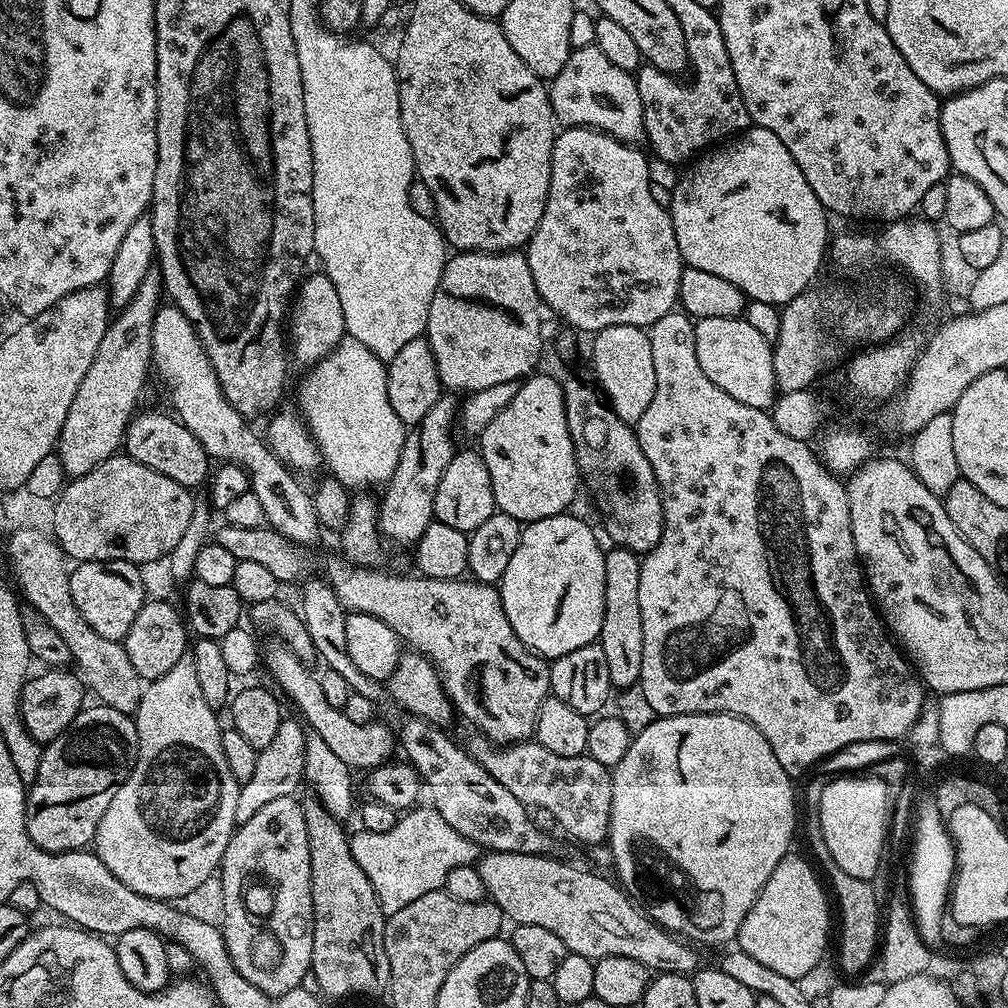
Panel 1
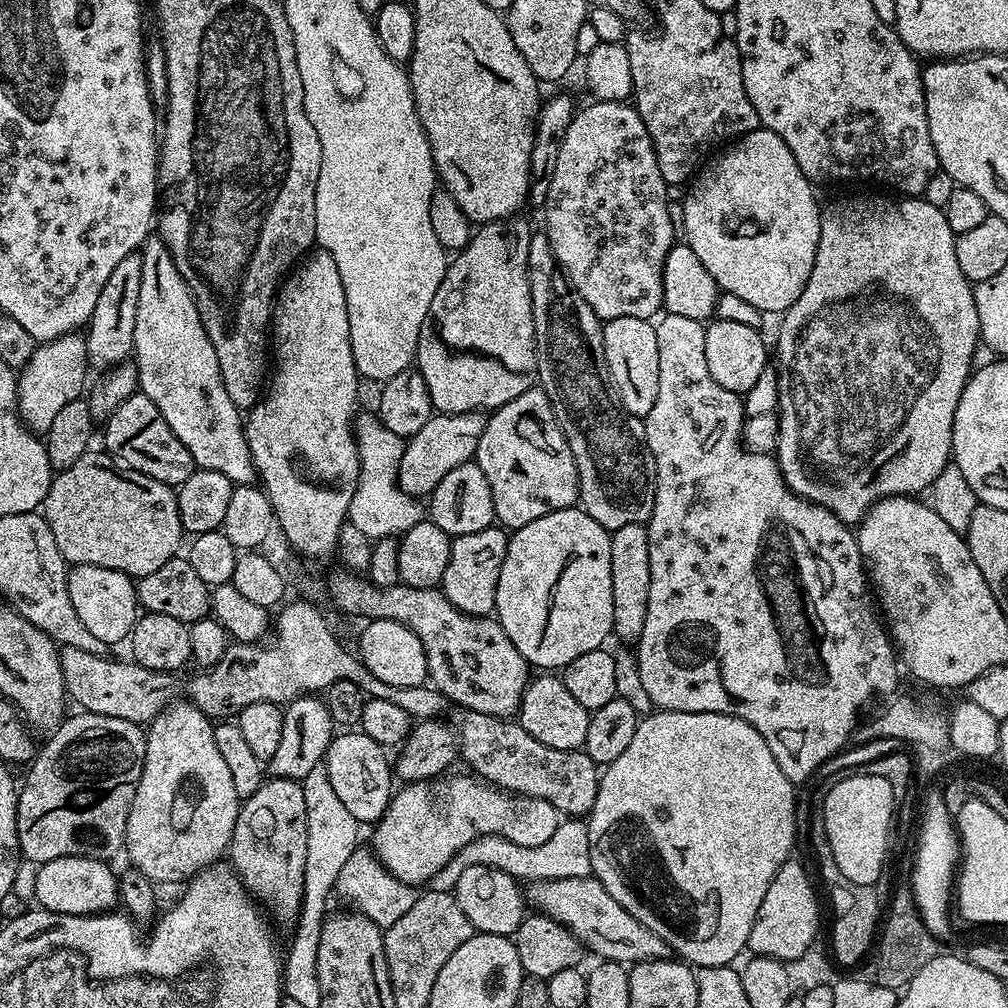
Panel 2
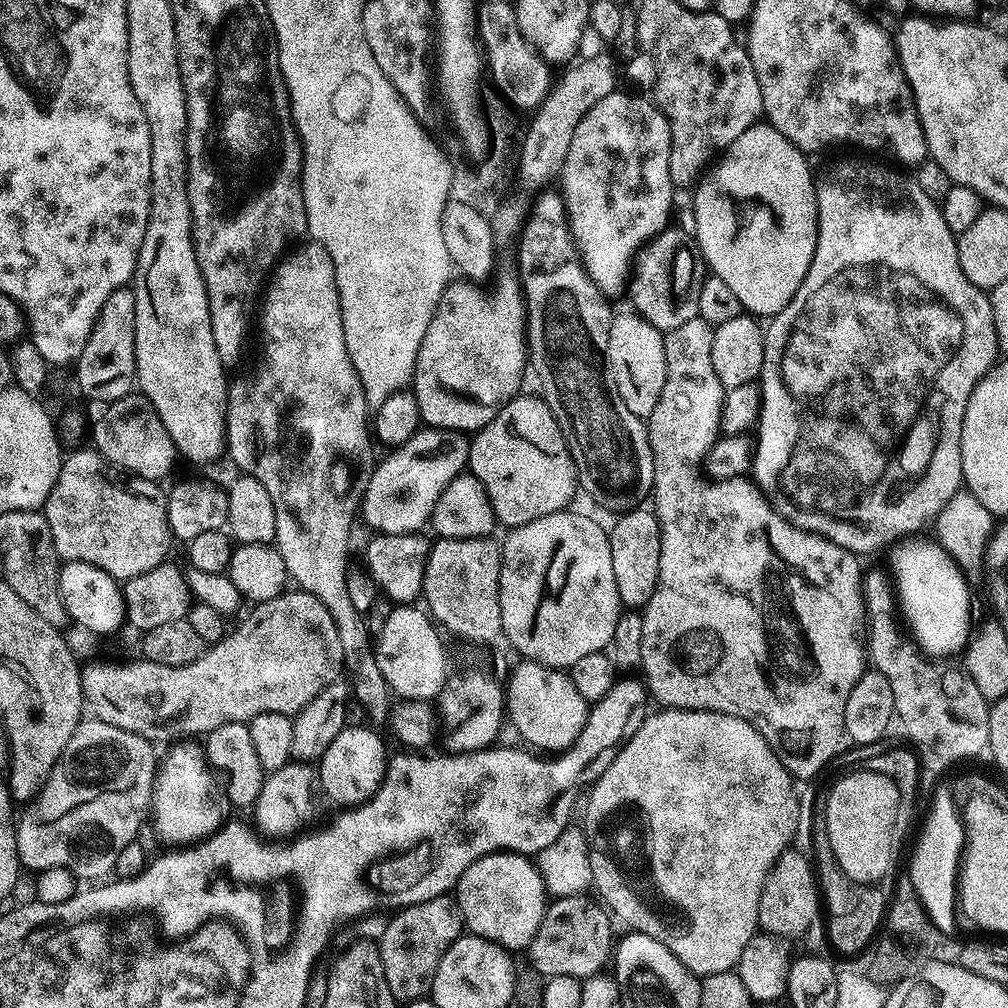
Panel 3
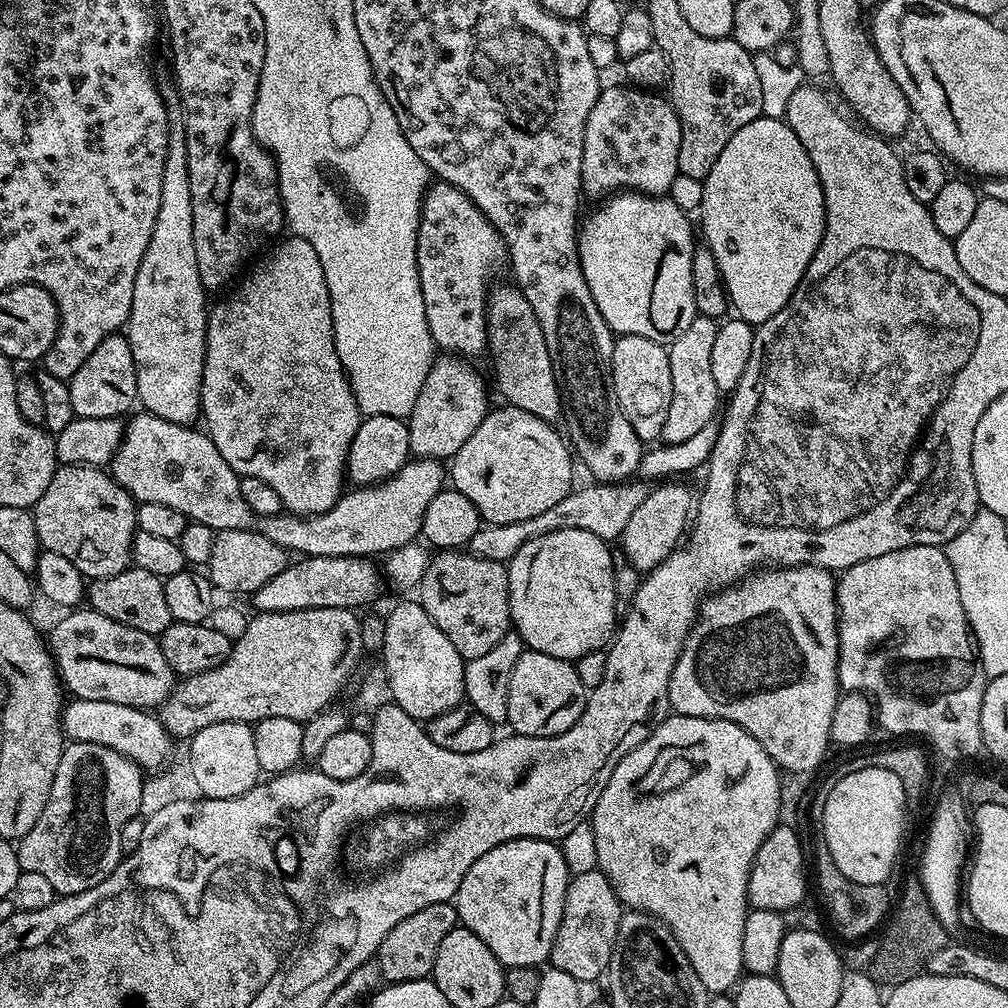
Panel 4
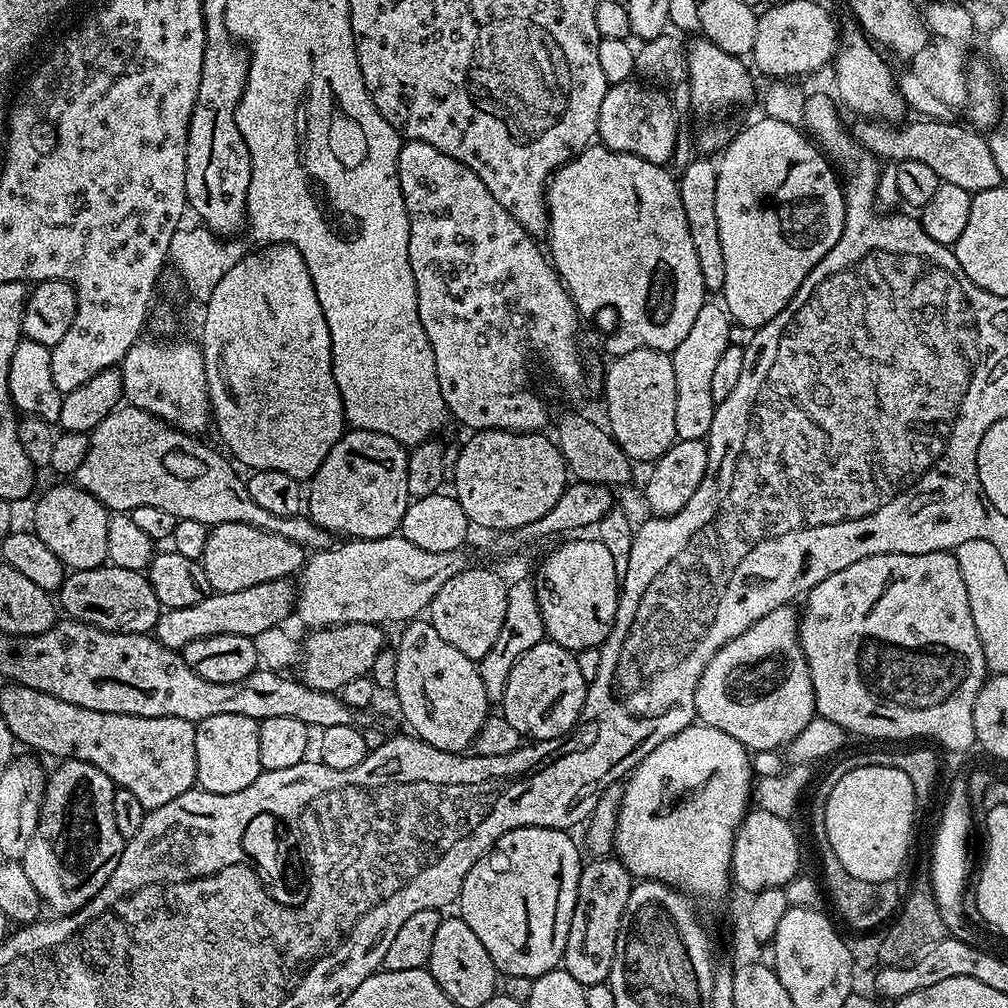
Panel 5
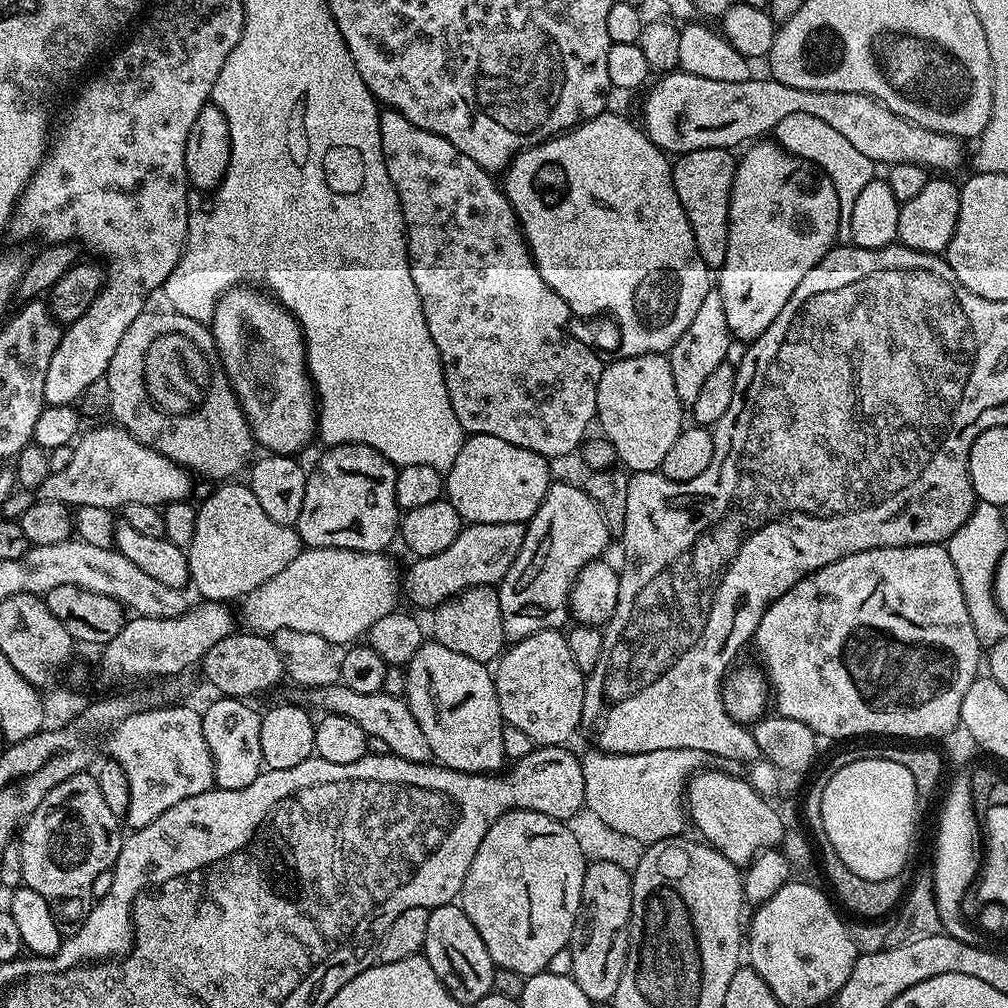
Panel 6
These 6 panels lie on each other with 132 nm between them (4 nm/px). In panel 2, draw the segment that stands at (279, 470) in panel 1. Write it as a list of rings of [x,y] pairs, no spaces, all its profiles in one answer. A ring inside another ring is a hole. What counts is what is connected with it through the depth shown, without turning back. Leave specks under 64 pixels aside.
[[[159,238],[149,239],[142,248],[142,286],[138,290],[138,318],[134,318],[132,350],[136,373],[140,376],[139,391],[144,392],[158,410],[162,410],[166,426],[170,426],[170,430],[178,434],[178,442],[190,450],[190,458],[194,458],[197,468],[218,470],[218,474],[226,474],[233,485],[256,484],[258,477],[250,458],[241,409],[236,408],[234,402],[230,402],[230,394],[226,394],[218,354],[202,326],[194,294],[190,286],[186,286],[182,274],[178,274],[178,266],[174,266],[170,250]]]

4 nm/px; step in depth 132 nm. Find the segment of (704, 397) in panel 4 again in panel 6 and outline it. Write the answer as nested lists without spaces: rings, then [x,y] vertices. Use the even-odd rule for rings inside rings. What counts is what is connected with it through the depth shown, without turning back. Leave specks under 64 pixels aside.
[[[710,290],[706,298],[702,298],[702,307],[698,309],[698,314],[694,314],[690,326],[686,326],[682,338],[678,338],[678,342],[674,342],[674,346],[667,353],[670,370],[674,374],[674,386],[678,389],[678,398],[684,405],[690,406],[694,398],[698,398],[708,375],[729,359],[728,344],[732,343],[732,334],[726,326],[726,306],[722,306],[719,291]]]

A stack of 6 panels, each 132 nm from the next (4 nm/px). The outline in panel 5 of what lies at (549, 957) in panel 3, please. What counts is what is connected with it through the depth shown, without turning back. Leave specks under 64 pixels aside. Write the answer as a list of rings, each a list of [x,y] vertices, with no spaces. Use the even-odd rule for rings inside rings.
[[[592,858],[581,867],[574,918],[570,918],[570,934],[566,938],[562,961],[564,971],[580,984],[603,985],[607,981],[614,962],[622,914],[626,910],[626,898],[630,898],[633,883],[634,878],[626,866],[616,858]]]

